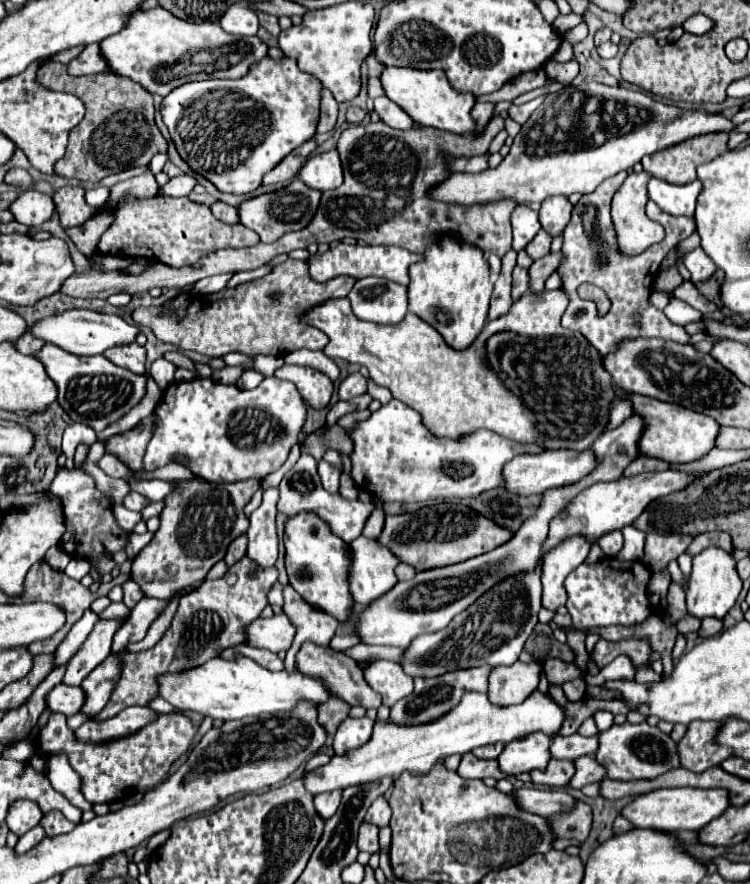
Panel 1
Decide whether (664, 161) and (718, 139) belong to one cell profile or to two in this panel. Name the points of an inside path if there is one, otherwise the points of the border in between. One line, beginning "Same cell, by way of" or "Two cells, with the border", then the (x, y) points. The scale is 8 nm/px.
Same cell, by way of (671, 167), (680, 160), (700, 159)

